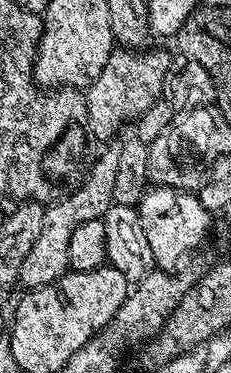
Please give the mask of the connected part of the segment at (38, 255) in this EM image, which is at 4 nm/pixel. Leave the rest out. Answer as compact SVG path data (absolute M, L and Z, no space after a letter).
M119 147L102 148L105 149L98 154L94 164L92 161L88 165L80 183L68 194L62 195L60 200L46 207L43 230L39 230L39 238L35 238L35 246L31 246L31 254L27 254L23 262L20 283L26 284L26 289L42 288L64 276L69 268L68 246L71 243L71 234L85 222L101 220L109 205L113 203L115 173L119 167Z

